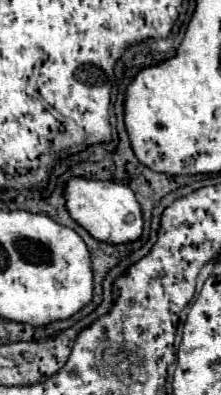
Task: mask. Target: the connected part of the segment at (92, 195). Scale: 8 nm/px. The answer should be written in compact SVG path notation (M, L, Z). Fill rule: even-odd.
M72 178L66 186L66 208L70 216L88 230L96 240L108 244L130 244L142 238L142 208L134 196L134 192L110 180L86 180L86 178Z

